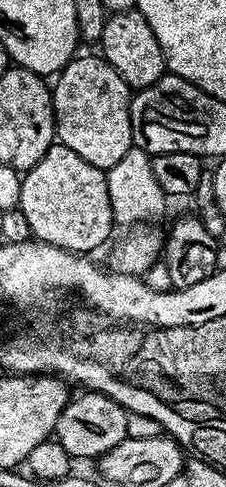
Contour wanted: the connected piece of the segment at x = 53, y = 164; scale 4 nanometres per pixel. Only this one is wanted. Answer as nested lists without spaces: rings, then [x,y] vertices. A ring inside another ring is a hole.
[[[56,142],[37,165],[26,171],[22,180],[18,208],[23,211],[32,236],[38,242],[76,253],[95,253],[91,251],[112,238],[111,227],[116,226],[116,221],[110,207],[104,168],[89,165],[85,157],[77,157],[73,149]]]

